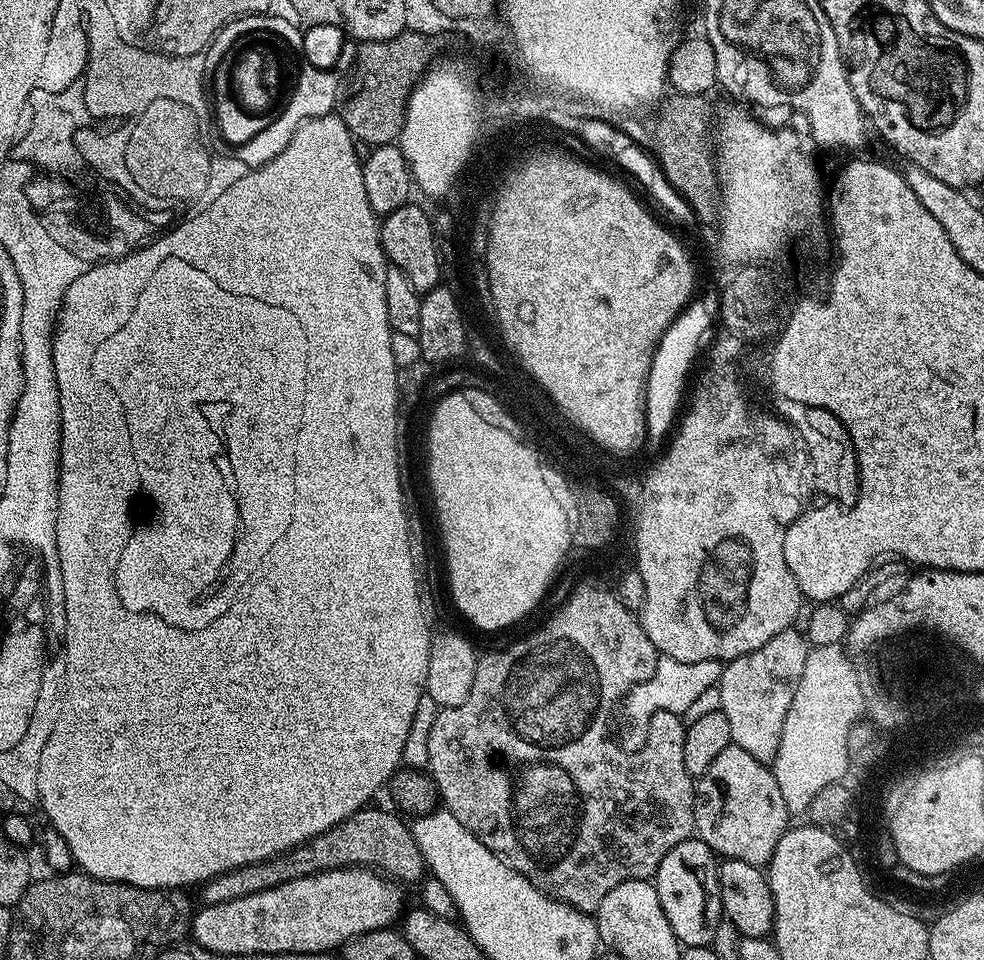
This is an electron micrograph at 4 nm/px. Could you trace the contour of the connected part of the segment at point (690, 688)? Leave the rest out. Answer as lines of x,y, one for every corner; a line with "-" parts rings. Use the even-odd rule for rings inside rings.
660,656
654,666
654,674
629,691
624,704
624,716
628,719
628,736
635,742
643,741
648,733
648,724
657,712
675,712
682,714
706,690
719,685
724,664
719,660
706,662
678,662
669,656

